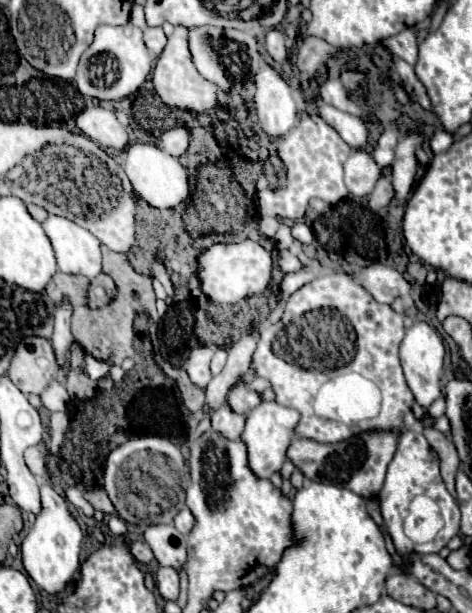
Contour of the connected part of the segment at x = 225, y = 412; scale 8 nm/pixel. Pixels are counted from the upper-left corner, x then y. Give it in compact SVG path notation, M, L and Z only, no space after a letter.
M223 403L215 413L211 413L211 425L215 431L229 439L239 439L245 425L245 415L235 413L227 403Z

